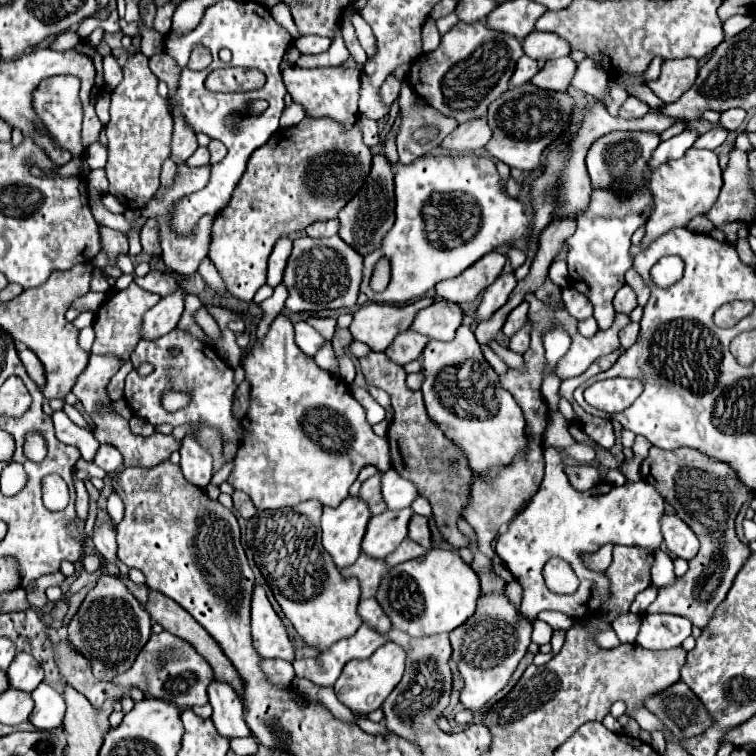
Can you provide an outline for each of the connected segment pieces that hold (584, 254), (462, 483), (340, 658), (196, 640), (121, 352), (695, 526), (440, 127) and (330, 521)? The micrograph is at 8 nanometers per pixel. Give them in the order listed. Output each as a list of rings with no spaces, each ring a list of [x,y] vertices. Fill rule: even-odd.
[[[641,186],[637,192],[631,192],[629,196],[613,196],[613,192],[609,188],[595,188],[591,192],[589,206],[577,216],[577,230],[575,230],[575,234],[565,240],[565,244],[569,246],[566,258],[569,278],[574,281],[570,282],[570,285],[589,298],[589,302],[595,308],[595,320],[597,320],[599,328],[609,328],[611,322],[613,322],[615,310],[613,310],[611,300],[613,300],[615,292],[625,284],[623,276],[631,268],[631,262],[633,262],[631,252],[629,252],[629,248],[631,248],[631,234],[641,224],[647,222],[651,212],[653,212],[653,196],[651,196],[651,192],[645,186]]]
[[[373,352],[365,358],[359,358],[359,364],[367,382],[383,388],[391,396],[391,406],[395,410],[395,418],[389,424],[387,432],[387,442],[391,448],[391,468],[395,468],[403,478],[411,480],[419,488],[419,494],[429,500],[437,528],[441,530],[445,540],[455,548],[467,548],[471,540],[457,528],[457,522],[459,518],[463,518],[463,510],[471,500],[473,484],[473,470],[465,452],[457,444],[453,444],[441,432],[441,428],[433,424],[433,420],[429,420],[421,390],[413,392],[405,384],[407,372],[403,370],[403,366],[389,360],[385,352]]]
[[[361,624],[361,628],[351,638],[339,640],[335,646],[331,646],[327,652],[321,652],[317,658],[295,660],[295,676],[307,678],[319,686],[333,686],[349,660],[369,658],[387,640],[387,634],[371,628],[369,624]]]
[[[149,592],[145,608],[151,614],[151,618],[157,620],[165,630],[193,644],[195,650],[211,664],[215,678],[231,684],[239,694],[243,692],[243,688],[239,688],[239,676],[235,676],[231,662],[227,660],[227,656],[223,656],[223,650],[215,644],[207,630],[203,630],[199,622],[195,622],[195,618],[189,612],[185,612],[179,604],[175,604],[161,592]]]
[[[135,282],[129,284],[125,290],[115,292],[97,312],[93,330],[95,330],[95,342],[91,348],[91,354],[117,354],[121,360],[129,360],[131,352],[135,350],[137,342],[141,340],[141,324],[143,314],[151,310],[161,298],[157,294],[151,294],[143,288],[139,288]]]
[[[651,448],[647,456],[649,480],[657,492],[675,508],[675,514],[695,532],[701,542],[699,554],[689,562],[689,570],[683,578],[677,578],[673,588],[661,588],[657,600],[647,608],[647,614],[669,612],[685,616],[693,626],[707,626],[713,610],[723,602],[737,572],[753,554],[735,534],[735,518],[741,506],[753,498],[753,490],[747,488],[735,474],[735,470],[695,448],[679,448],[673,452]]]
[[[408,82],[401,84],[399,106],[403,110],[403,124],[397,134],[397,152],[401,164],[411,164],[415,158],[431,152],[441,144],[441,140],[457,128],[451,116],[443,116],[435,108],[418,107],[417,95]],[[423,126],[433,126],[435,130],[421,130]]]
[[[359,496],[345,498],[337,508],[323,508],[323,548],[335,558],[339,568],[353,564],[359,558],[369,518],[371,510],[365,500],[359,500]]]

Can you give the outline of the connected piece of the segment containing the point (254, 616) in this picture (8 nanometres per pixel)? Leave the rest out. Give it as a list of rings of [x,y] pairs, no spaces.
[[[259,584],[255,586],[251,600],[251,634],[255,650],[259,650],[263,658],[281,658],[287,662],[295,660],[295,648],[283,620],[277,616]]]

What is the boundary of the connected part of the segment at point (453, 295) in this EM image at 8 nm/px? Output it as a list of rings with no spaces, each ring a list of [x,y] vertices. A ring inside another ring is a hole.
[[[491,252],[479,262],[475,262],[471,268],[467,268],[463,276],[439,282],[435,286],[435,292],[449,302],[473,302],[487,286],[491,286],[497,280],[505,262],[507,258],[501,252]]]

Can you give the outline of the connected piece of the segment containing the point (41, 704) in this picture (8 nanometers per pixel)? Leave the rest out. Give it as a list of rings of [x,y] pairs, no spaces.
[[[41,682],[31,692],[31,696],[35,700],[35,708],[29,716],[29,722],[37,730],[55,730],[55,728],[59,728],[61,722],[63,722],[63,714],[65,714],[63,696],[55,688],[51,688],[47,682]]]

